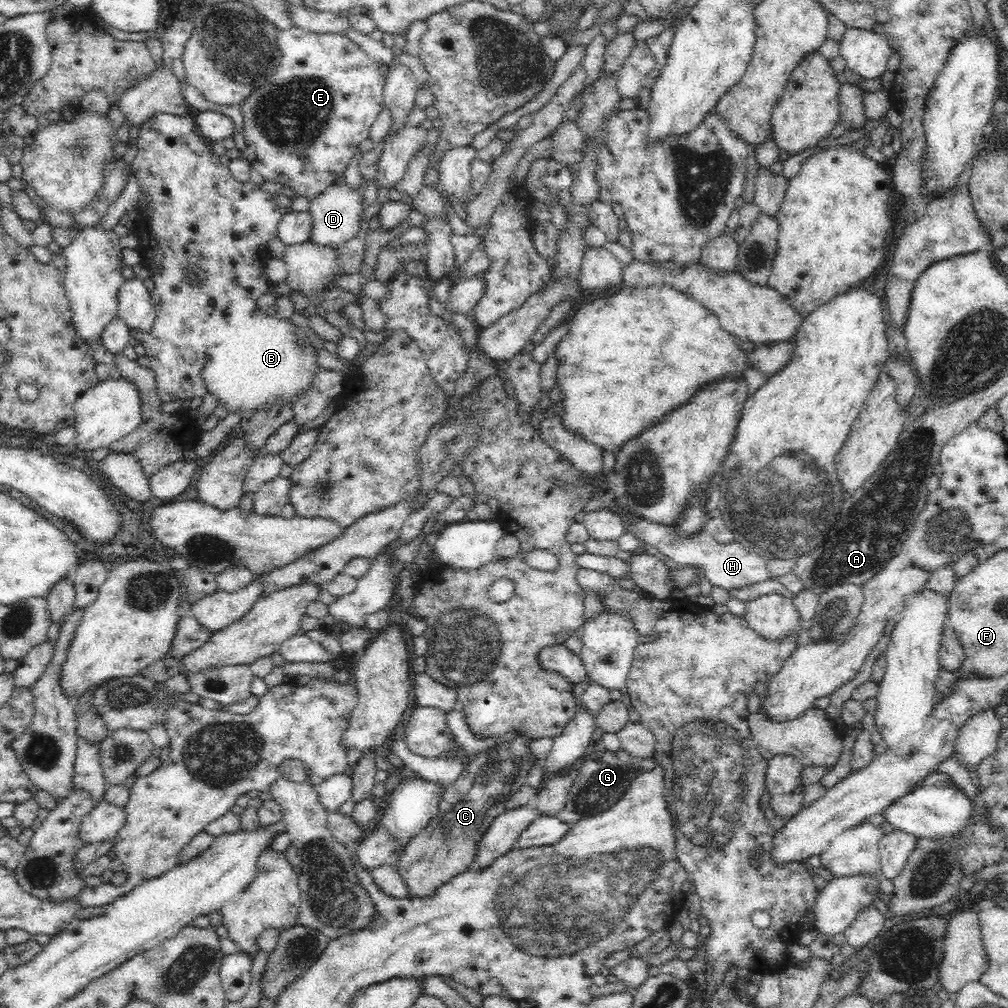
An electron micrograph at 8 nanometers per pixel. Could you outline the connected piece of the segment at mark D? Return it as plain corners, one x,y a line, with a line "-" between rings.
346,184
331,185
316,198
311,199
308,211
312,217
312,230
308,241
320,246
320,248
336,248
359,233
358,222
360,220
358,218
362,212
362,191
352,190

